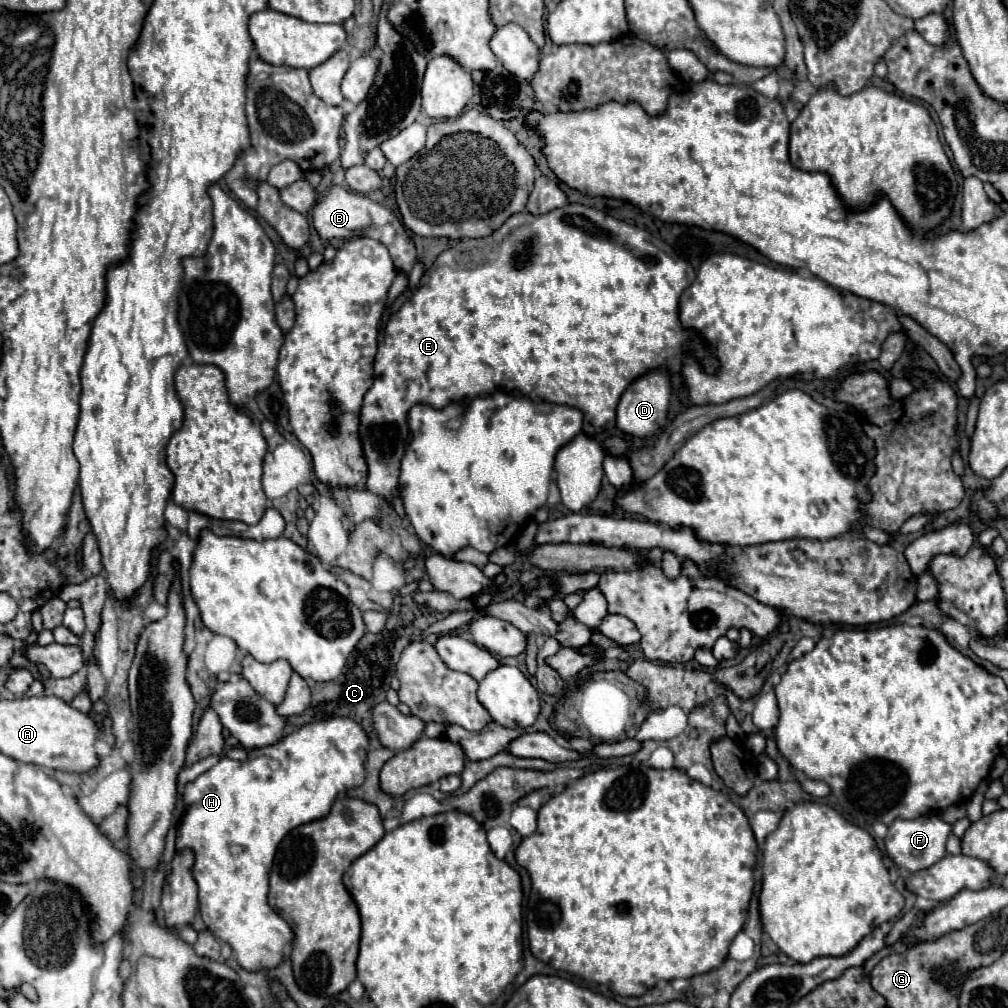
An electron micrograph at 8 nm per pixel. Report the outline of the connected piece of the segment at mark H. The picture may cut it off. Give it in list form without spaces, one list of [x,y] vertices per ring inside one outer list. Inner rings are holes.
[[[337,717],[337,719],[329,719],[329,721],[321,721],[321,723],[309,723],[305,727],[301,727],[303,731],[293,731],[291,735],[283,737],[279,743],[275,745],[269,745],[265,749],[255,749],[249,753],[249,759],[247,761],[235,761],[229,757],[222,757],[219,762],[211,769],[207,770],[195,781],[191,781],[185,791],[183,791],[183,801],[185,801],[185,813],[181,817],[181,823],[177,827],[177,849],[183,849],[183,847],[191,847],[193,853],[195,853],[195,865],[193,865],[193,877],[199,885],[199,911],[201,911],[201,917],[205,921],[205,925],[211,929],[211,933],[217,937],[217,939],[223,939],[225,943],[229,943],[233,947],[233,957],[237,959],[237,963],[245,969],[245,971],[259,971],[259,969],[275,969],[279,963],[283,963],[285,959],[285,947],[291,945],[291,939],[295,937],[289,923],[269,907],[267,903],[267,893],[269,893],[269,871],[271,871],[271,863],[273,863],[273,857],[275,857],[275,851],[281,843],[281,839],[295,827],[303,825],[303,823],[309,823],[309,821],[315,821],[315,819],[321,819],[323,815],[327,815],[327,811],[331,809],[331,803],[335,801],[335,797],[345,791],[345,789],[351,789],[351,787],[359,787],[359,783],[363,783],[365,779],[365,757],[367,757],[367,745],[369,745],[369,739],[365,735],[365,731],[353,721],[353,719],[347,719],[347,717]]]

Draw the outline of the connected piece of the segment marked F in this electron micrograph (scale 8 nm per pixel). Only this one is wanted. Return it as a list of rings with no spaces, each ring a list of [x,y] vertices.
[[[925,815],[919,819],[895,819],[889,825],[889,831],[885,837],[885,849],[901,869],[913,873],[913,871],[927,869],[939,859],[943,859],[949,833],[951,833],[951,825],[943,823],[937,815]]]

